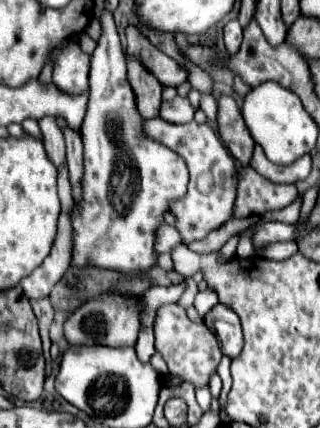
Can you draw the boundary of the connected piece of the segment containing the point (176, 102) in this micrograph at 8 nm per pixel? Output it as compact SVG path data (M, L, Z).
M175 96L169 102L163 102L159 112L159 116L171 124L187 124L193 120L193 114L195 114L193 106L189 104L187 98L181 98L181 96Z

